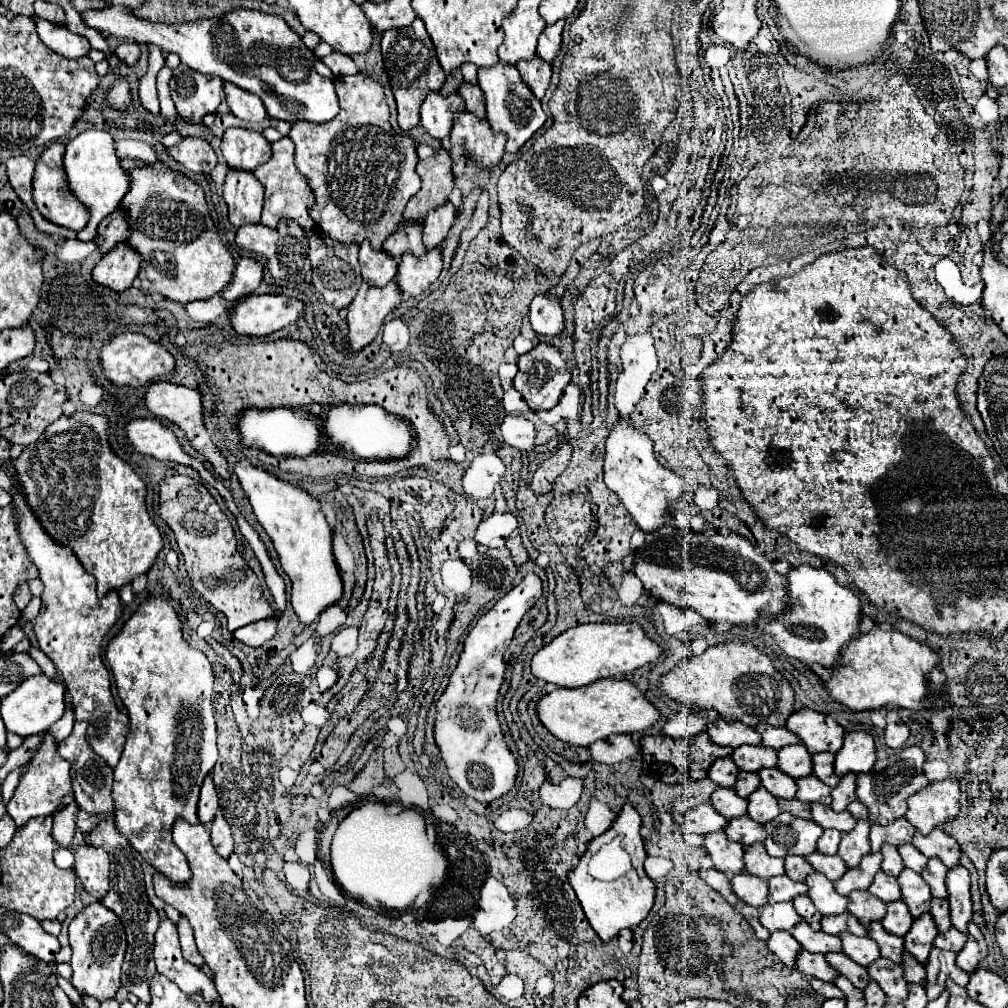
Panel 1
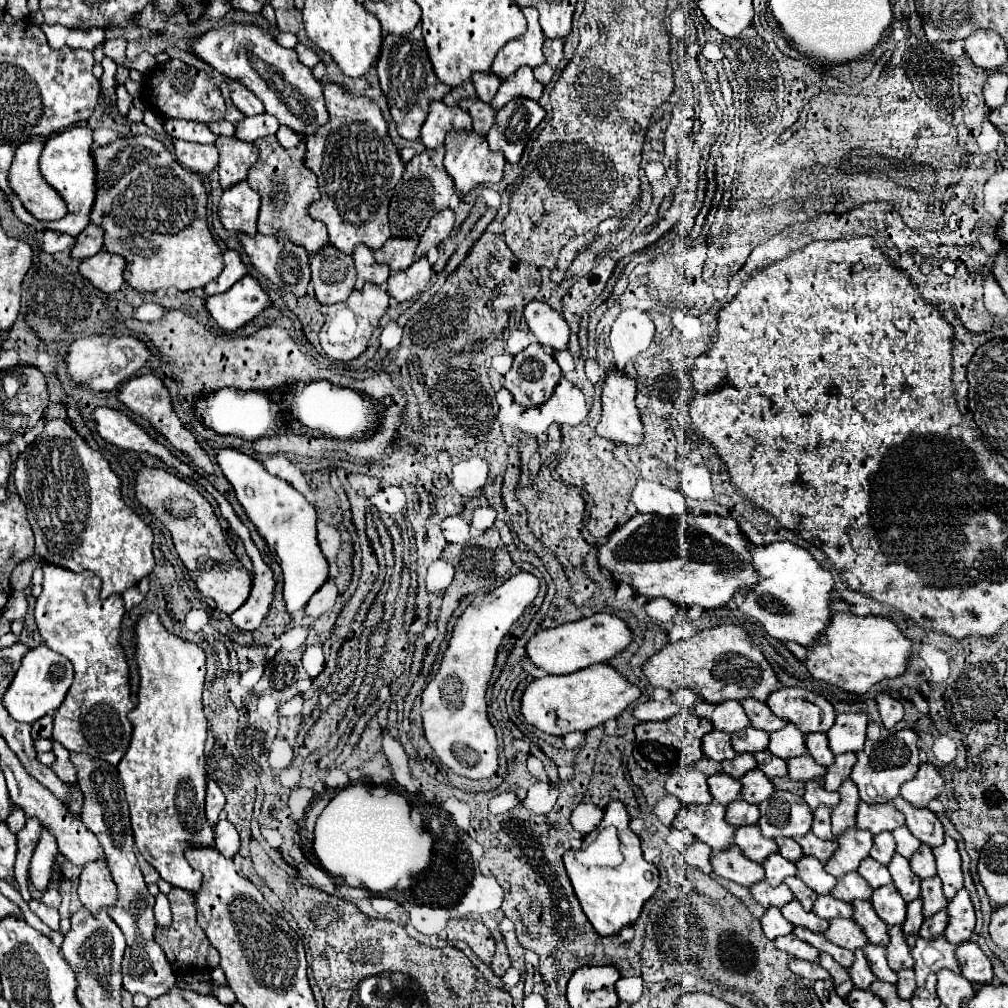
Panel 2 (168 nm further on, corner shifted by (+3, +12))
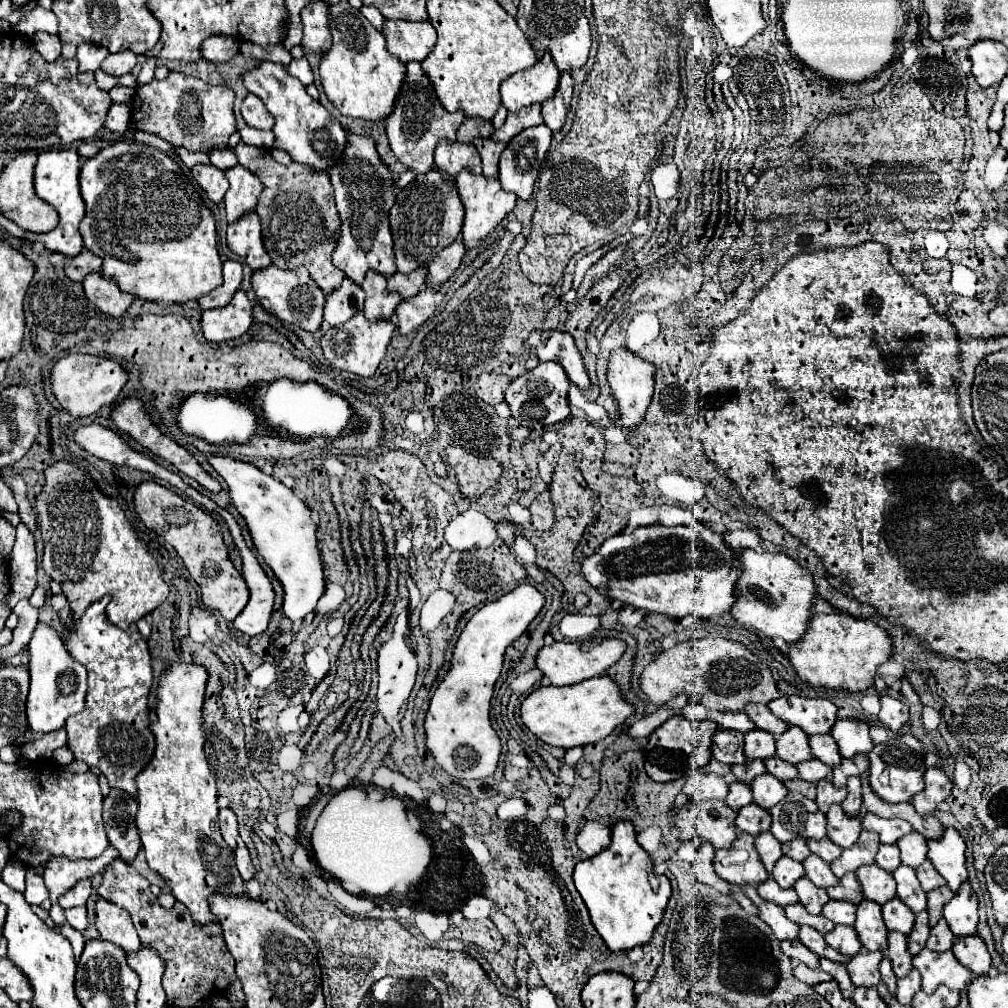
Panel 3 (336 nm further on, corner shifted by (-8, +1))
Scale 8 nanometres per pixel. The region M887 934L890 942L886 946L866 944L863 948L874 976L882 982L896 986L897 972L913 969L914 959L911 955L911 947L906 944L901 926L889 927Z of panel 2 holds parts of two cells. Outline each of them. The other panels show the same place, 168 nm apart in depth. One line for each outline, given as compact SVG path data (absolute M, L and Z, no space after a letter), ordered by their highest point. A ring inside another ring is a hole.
M894 925L888 928L890 942L885 946L887 962L894 972L904 969L913 969L914 959L911 955L911 947L906 944L901 926Z
M866 944L863 948L874 976L882 982L896 986L897 972L890 969L888 965L885 946Z

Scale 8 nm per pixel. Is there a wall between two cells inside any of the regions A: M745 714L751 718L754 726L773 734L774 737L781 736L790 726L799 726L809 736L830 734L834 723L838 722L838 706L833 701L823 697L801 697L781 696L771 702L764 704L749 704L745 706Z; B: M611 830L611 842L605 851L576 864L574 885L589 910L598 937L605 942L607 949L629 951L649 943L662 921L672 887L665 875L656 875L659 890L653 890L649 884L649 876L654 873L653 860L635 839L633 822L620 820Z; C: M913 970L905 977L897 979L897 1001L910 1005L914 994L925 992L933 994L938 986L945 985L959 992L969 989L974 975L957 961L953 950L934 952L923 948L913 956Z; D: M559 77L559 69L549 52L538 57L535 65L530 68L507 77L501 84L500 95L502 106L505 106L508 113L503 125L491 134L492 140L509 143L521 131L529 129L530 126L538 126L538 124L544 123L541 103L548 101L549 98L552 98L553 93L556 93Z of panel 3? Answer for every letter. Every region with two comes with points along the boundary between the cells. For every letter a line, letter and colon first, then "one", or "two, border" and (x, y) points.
A: two, border (766, 704), (775, 715), (789, 726)
B: one
C: two, border (914, 966), (920, 974), (920, 987), (922, 990)
D: two, border (540, 104), (529, 104), (514, 112), (508, 112)

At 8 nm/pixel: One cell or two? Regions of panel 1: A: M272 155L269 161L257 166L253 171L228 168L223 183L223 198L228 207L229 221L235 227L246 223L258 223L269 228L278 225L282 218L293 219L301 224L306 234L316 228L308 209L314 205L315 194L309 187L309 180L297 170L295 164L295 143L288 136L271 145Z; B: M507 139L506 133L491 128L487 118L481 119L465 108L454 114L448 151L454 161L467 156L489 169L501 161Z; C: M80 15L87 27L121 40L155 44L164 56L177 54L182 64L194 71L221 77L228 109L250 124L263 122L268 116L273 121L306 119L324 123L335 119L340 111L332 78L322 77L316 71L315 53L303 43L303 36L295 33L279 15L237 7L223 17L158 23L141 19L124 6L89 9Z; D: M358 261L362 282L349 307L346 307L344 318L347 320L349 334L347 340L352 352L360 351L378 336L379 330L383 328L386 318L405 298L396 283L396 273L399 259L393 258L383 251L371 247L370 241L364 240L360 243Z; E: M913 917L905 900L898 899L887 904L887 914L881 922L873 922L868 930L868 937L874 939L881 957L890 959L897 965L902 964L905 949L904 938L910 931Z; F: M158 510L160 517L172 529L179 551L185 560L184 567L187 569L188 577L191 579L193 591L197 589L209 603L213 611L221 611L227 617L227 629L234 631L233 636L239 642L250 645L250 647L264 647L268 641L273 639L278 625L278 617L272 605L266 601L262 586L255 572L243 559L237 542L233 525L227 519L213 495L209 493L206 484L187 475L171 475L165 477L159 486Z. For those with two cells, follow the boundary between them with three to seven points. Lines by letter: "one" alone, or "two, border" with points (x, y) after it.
A: two, border (253, 171), (254, 177), (263, 188), (260, 221)
B: one
C: two, border (224, 82), (234, 82), (238, 86), (256, 94), (268, 115)
D: two, border (394, 279), (389, 280), (382, 286), (371, 284), (364, 279), (362, 280)
E: two, border (881, 922), (880, 924), (888, 932), (903, 938)
F: two, border (276, 617), (249, 623), (245, 626), (240, 626), (234, 631)

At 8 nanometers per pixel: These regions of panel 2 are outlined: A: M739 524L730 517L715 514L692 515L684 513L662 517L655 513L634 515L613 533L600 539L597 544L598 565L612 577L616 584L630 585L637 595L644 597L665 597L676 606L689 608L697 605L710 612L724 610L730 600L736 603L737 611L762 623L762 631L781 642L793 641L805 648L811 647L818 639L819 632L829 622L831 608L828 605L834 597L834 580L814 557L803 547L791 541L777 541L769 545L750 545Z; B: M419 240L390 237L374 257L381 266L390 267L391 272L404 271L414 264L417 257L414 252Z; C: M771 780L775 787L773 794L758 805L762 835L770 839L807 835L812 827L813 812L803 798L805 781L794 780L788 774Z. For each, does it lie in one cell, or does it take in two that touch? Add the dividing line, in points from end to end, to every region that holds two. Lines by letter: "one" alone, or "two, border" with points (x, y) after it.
A: two, border (750, 545), (750, 561), (756, 578), (749, 586), (740, 587), (733, 594), (733, 599)
B: one
C: two, border (775, 788), (784, 788), (802, 797)

